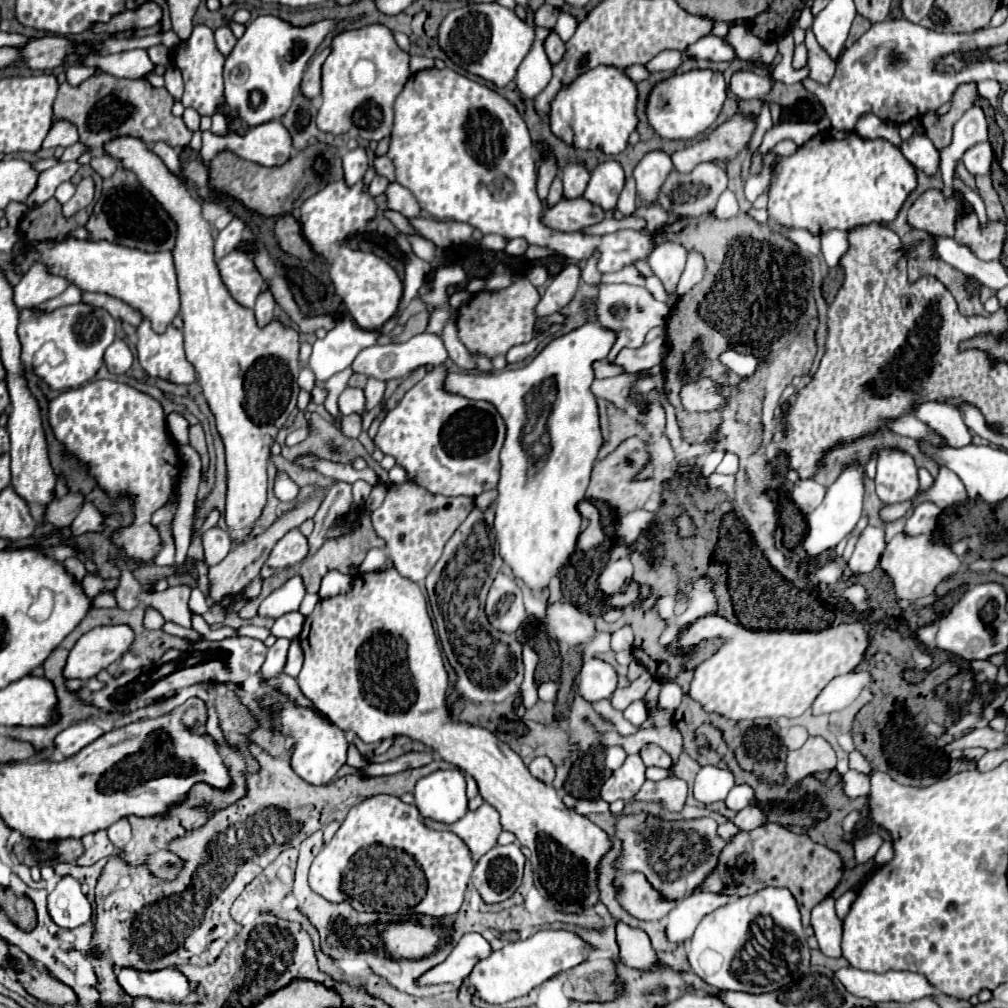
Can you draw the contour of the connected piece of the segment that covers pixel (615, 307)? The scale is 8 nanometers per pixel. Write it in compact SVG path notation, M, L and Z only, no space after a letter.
M600 285L598 287L598 321L602 327L614 329L618 331L618 341L614 343L610 355L608 355L608 363L616 363L616 355L618 351L622 351L622 347L630 347L630 349L638 349L644 345L644 337L652 327L662 327L666 323L670 309L656 301L644 287L634 287L634 285Z

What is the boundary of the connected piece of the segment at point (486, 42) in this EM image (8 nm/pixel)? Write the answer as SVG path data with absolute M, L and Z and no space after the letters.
M468 3L466 7L450 11L440 25L440 47L448 53L448 57L468 73L474 73L496 87L506 87L516 79L516 71L530 53L534 37L534 25L496 3Z

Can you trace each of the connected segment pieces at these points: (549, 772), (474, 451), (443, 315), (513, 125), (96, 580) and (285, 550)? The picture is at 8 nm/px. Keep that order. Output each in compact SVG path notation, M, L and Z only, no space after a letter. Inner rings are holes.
M536 757L530 765L528 765L528 769L530 769L530 773L536 777L536 779L540 779L540 781L544 781L544 783L552 783L552 779L554 779L554 763L548 759L548 757Z
M438 365L426 373L426 377L402 397L396 409L388 411L374 443L384 455L394 457L396 463L406 469L410 481L430 493L478 497L498 485L498 453L504 443L506 427L492 403L448 393L444 387L446 375L446 365Z
M436 309L436 313L432 315L432 319L430 319L430 325L428 325L428 331L430 333L438 333L440 335L440 331L442 331L442 327L444 327L444 323L450 319L450 315L446 313L446 311L442 311L442 309Z
M450 67L424 69L408 79L406 87L394 103L394 129L390 137L388 157L396 167L396 181L402 183L402 187L406 187L416 197L420 207L436 219L454 219L460 223L468 223L474 229L480 229L484 235L496 233L506 237L508 241L522 237L530 245L550 247L562 253L566 259L588 259L594 253L594 249L600 247L602 257L598 269L602 273L612 273L622 269L624 265L632 265L636 259L646 259L654 249L652 235L640 235L632 229L624 229L604 237L586 237L580 233L552 231L546 225L542 225L540 215L544 207L536 195L536 163L532 161L532 139L522 115L512 103L508 103L496 91L452 71ZM472 111L474 155L466 145L466 125Z
M90 573L84 577L84 593L86 593L90 599L94 599L94 597L96 597L98 593L102 593L102 591L116 591L118 585L120 585L118 579L102 579L102 577L90 575Z
M292 529L290 533L286 533L278 543L276 547L272 549L266 565L270 569L286 569L286 567L294 567L294 565L300 565L306 555L310 553L310 547L308 547L308 539L298 531L298 529Z

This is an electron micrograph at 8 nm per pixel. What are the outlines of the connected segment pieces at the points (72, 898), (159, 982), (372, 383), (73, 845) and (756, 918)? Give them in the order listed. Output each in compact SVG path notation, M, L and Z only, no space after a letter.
M62 877L48 895L48 913L52 921L64 929L76 929L92 919L92 905L74 877Z
M122 967L116 973L120 987L132 997L150 997L156 1001L182 1001L192 993L190 983L178 969L162 971L134 971L134 967Z
M368 379L366 387L364 387L364 395L366 395L366 413L372 411L376 405L380 405L380 401L382 401L382 397L384 397L384 387L386 387L384 381Z
M22 839L14 845L14 859L28 867L44 867L44 865L58 865L58 863L76 863L78 857L84 853L84 845L80 839L64 839L64 841L34 841Z
M766 887L746 897L734 897L728 905L712 911L700 921L690 943L688 961L698 977L702 977L708 985L724 991L762 995L794 983L794 979L800 979L810 967L810 949L806 943L806 935L800 923L800 911L796 907L794 897L788 889L776 887Z

